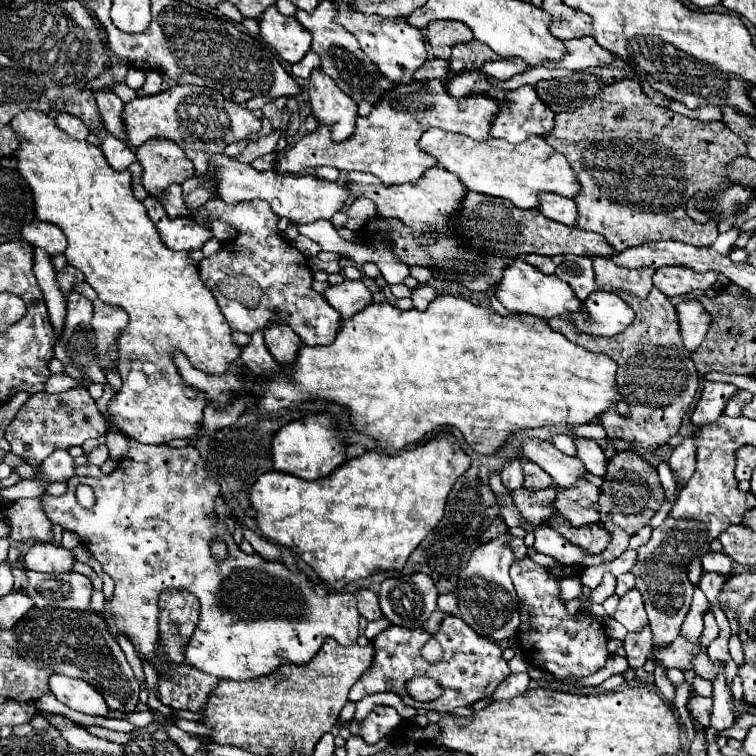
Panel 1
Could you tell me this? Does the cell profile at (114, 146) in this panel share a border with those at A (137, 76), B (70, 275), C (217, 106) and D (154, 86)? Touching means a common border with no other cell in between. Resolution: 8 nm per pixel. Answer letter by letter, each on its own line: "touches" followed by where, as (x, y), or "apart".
A: apart
B: apart
C: touches (129, 145)
D: apart

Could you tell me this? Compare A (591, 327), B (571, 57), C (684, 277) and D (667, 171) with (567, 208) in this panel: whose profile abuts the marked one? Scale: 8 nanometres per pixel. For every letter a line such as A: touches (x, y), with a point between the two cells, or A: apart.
A: apart
B: apart
C: apart
D: touches (576, 210)

